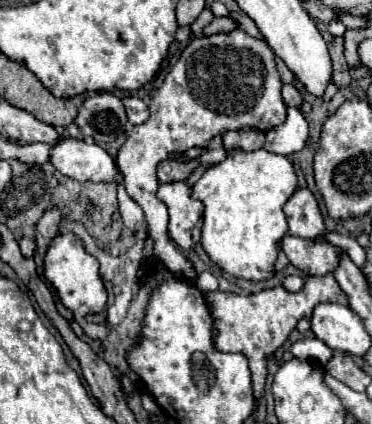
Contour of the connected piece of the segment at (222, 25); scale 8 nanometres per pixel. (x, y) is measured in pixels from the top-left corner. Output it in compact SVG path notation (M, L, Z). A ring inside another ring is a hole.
M226 16L226 18L214 18L212 24L208 24L204 28L204 34L212 36L212 34L220 34L220 32L232 32L236 28L238 28L238 22L232 20L230 16Z

